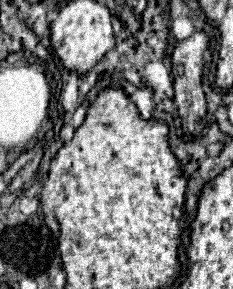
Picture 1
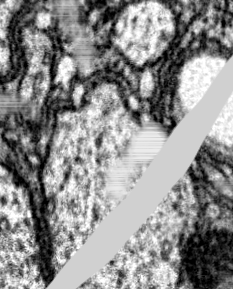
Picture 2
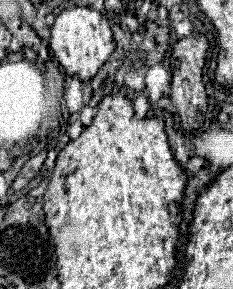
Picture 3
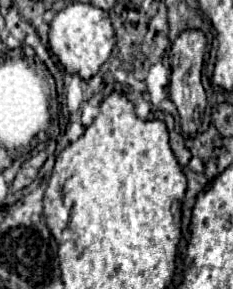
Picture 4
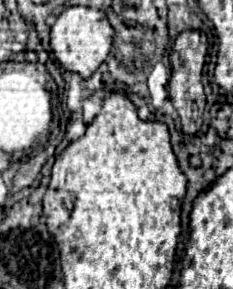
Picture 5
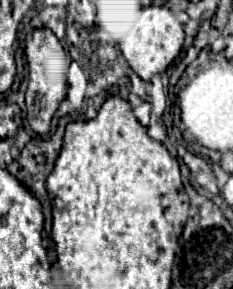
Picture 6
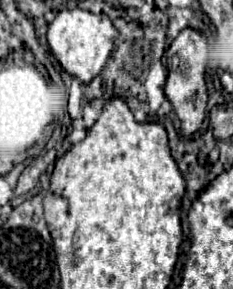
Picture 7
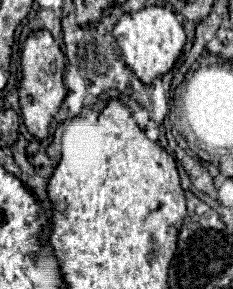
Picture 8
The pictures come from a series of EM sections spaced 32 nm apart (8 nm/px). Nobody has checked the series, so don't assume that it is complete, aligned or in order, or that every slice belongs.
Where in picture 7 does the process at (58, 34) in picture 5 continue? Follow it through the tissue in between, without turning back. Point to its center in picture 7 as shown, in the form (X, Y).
(81, 42)

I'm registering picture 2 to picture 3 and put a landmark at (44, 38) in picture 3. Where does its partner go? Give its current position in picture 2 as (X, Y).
(183, 27)

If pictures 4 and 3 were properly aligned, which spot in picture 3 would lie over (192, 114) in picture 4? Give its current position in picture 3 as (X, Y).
(194, 112)

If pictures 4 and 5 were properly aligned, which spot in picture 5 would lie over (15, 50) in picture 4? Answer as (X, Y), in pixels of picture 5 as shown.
(18, 54)

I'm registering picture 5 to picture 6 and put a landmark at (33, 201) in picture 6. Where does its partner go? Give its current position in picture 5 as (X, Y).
(199, 201)

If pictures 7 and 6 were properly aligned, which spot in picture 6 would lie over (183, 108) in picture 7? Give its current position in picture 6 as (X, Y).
(48, 108)

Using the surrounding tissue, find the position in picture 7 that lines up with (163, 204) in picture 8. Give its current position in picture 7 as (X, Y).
(64, 210)

